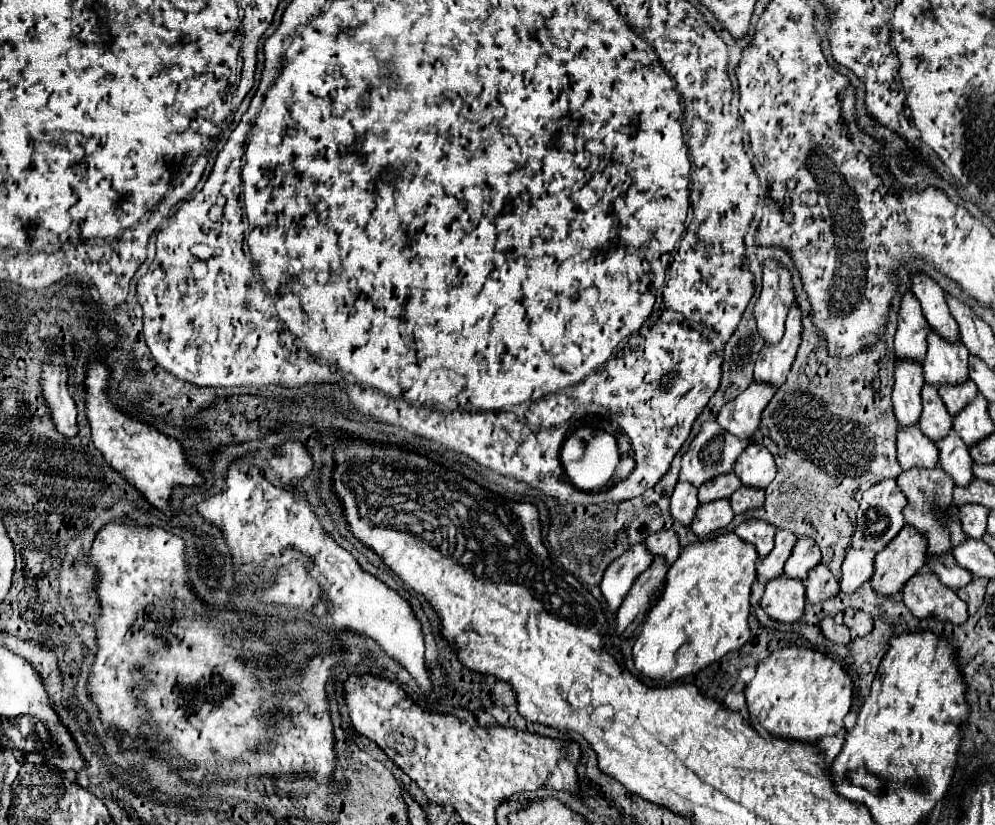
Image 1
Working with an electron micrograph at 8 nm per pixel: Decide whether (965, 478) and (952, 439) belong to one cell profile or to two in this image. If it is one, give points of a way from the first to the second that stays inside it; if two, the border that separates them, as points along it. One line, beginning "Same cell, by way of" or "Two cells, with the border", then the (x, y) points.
Same cell, by way of (944, 457)

